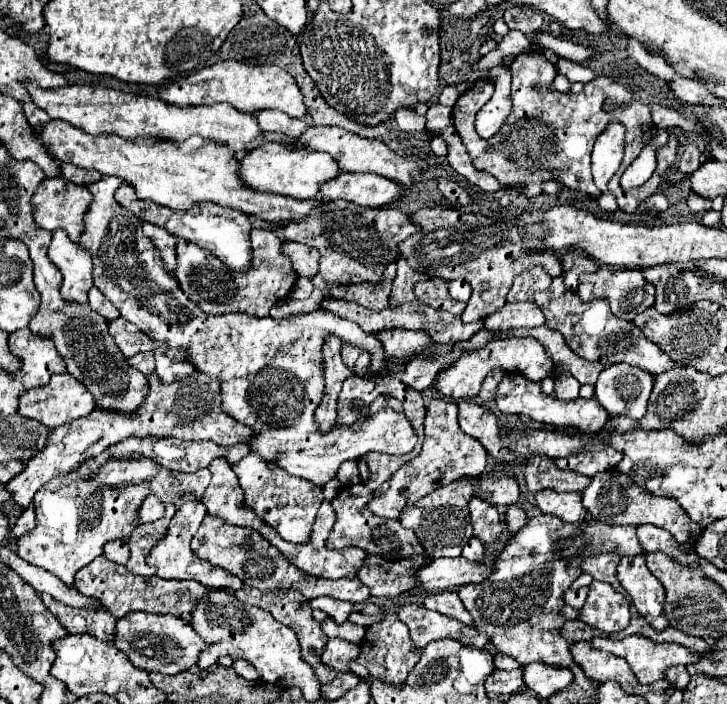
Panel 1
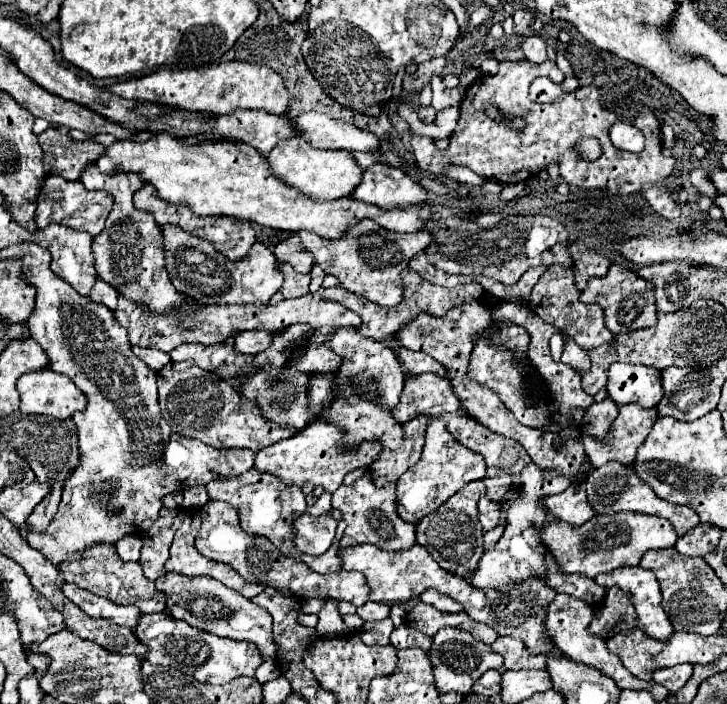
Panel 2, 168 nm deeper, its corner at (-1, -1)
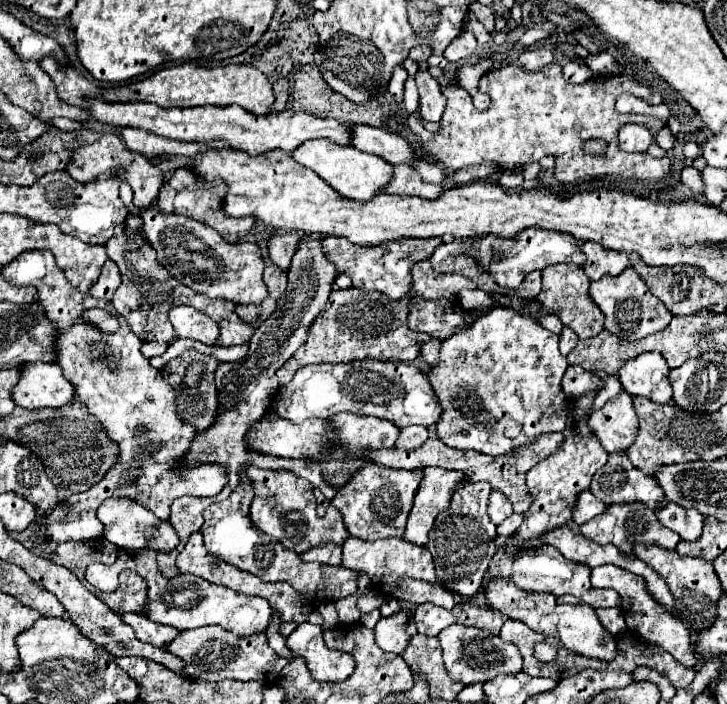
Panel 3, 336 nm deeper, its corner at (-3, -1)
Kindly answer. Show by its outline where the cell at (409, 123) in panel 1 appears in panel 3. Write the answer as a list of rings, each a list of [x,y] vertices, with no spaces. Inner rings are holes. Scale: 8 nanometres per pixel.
[[[418,71],[416,73],[416,85],[420,91],[420,109],[422,109],[422,117],[426,121],[434,121],[438,123],[444,107],[446,107],[446,97],[442,95],[438,81],[428,73],[428,71]]]

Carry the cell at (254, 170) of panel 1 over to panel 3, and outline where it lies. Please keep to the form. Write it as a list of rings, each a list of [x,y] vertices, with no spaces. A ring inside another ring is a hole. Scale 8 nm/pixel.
[[[314,139],[310,143],[304,143],[302,147],[298,147],[292,153],[294,161],[318,171],[318,175],[330,183],[330,187],[334,187],[342,197],[348,199],[356,199],[356,201],[366,201],[366,199],[374,199],[374,195],[382,193],[382,187],[386,187],[386,183],[390,183],[390,175],[392,175],[392,165],[388,161],[384,161],[378,155],[370,155],[364,151],[358,151],[352,145],[338,145],[330,139]]]

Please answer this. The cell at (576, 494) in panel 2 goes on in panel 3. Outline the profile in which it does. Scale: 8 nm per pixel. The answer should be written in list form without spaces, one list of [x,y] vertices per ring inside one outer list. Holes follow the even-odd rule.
[[[584,491],[578,495],[578,501],[574,505],[574,513],[572,513],[572,521],[578,525],[584,525],[586,521],[590,521],[592,517],[604,513],[608,509],[606,503],[602,503],[600,499],[596,499],[590,491]]]

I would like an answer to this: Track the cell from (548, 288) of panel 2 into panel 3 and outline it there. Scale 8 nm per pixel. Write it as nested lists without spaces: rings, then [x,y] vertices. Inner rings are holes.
[[[550,265],[542,271],[542,291],[538,301],[552,311],[558,311],[560,321],[564,326],[570,327],[578,339],[590,339],[604,329],[604,315],[598,305],[588,295],[590,279],[582,271],[580,265]]]

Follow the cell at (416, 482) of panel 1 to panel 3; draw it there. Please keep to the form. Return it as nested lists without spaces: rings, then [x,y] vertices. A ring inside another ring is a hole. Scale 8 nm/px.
[[[438,467],[424,469],[424,481],[416,491],[414,507],[404,529],[406,541],[422,547],[428,543],[428,533],[434,525],[436,515],[448,507],[452,491],[466,483],[466,479],[462,477],[464,475],[458,471],[446,471]]]

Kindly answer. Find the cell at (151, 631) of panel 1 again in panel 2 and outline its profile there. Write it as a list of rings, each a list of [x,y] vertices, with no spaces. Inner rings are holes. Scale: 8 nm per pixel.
[[[142,613],[136,625],[136,637],[140,643],[148,647],[148,653],[144,655],[144,661],[152,665],[166,665],[174,667],[184,675],[192,675],[198,681],[208,681],[214,685],[224,685],[240,675],[254,675],[256,667],[262,663],[260,653],[252,643],[246,641],[234,641],[216,637],[212,633],[200,631],[190,627],[188,623],[180,619],[170,619],[168,613]]]

